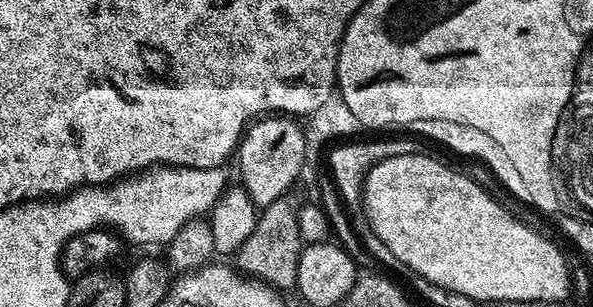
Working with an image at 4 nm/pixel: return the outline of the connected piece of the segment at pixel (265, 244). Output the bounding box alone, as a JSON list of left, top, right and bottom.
[234,197,302,288]

